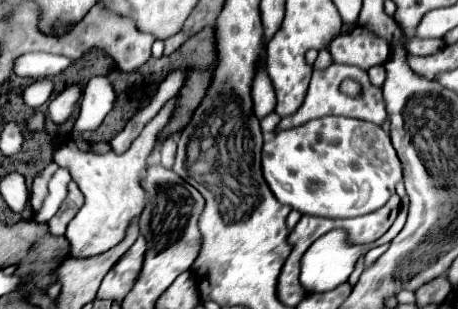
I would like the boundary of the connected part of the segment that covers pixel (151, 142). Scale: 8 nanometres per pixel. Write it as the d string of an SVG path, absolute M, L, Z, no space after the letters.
M175 99L163 105L163 109L153 117L151 123L143 127L139 137L131 143L131 147L125 153L115 153L113 149L103 155L81 153L71 141L65 141L63 145L57 147L55 157L53 157L55 163L71 171L71 177L75 179L75 183L85 195L85 205L69 223L67 233L65 233L69 241L70 256L71 253L79 253L78 258L86 258L109 251L111 247L123 241L131 221L139 219L147 201L145 189L141 187L141 179L149 165L149 155L155 151L159 143L161 131L171 119L171 109L175 109Z

